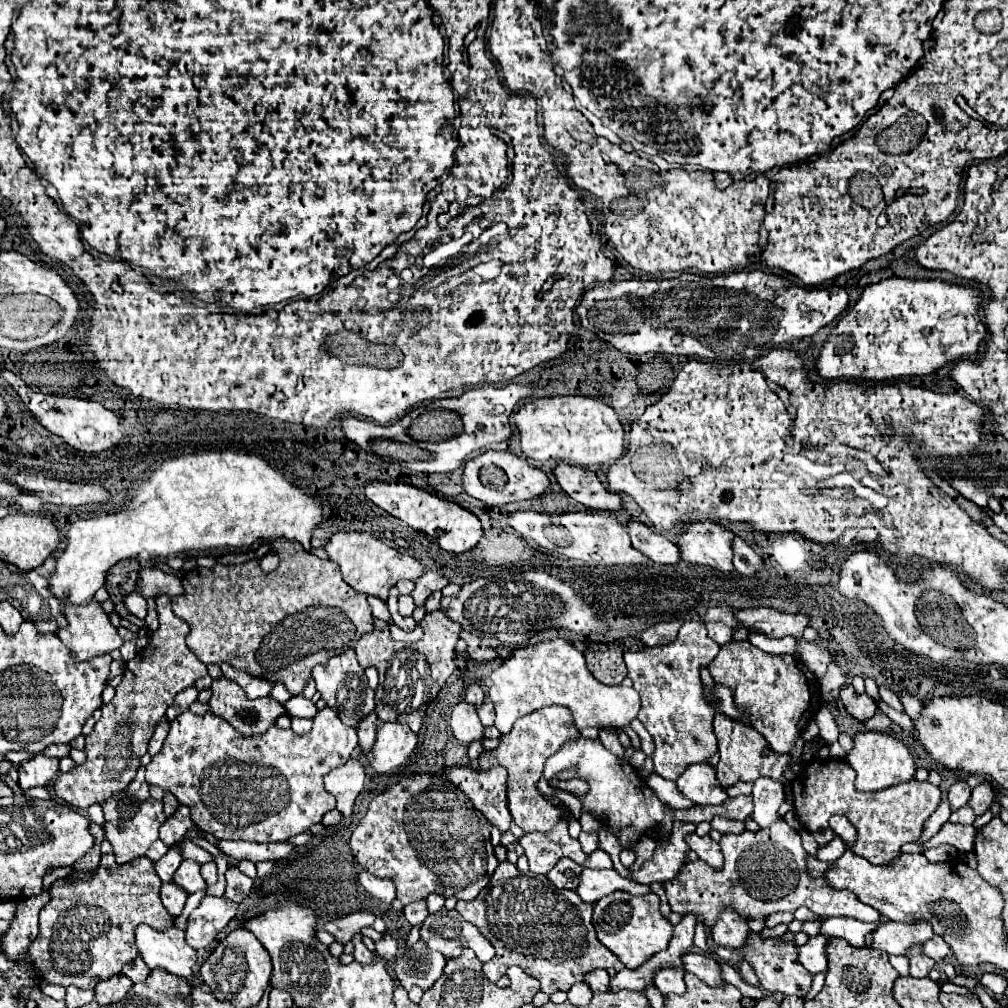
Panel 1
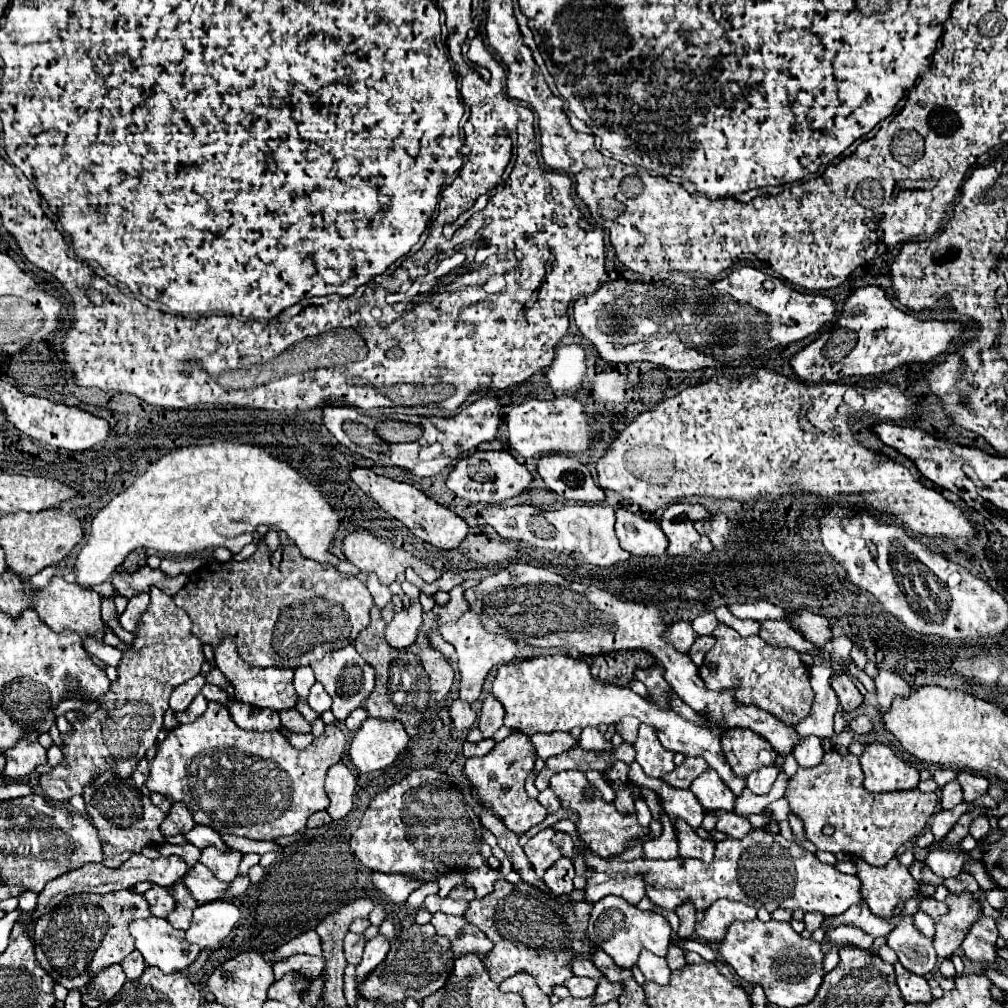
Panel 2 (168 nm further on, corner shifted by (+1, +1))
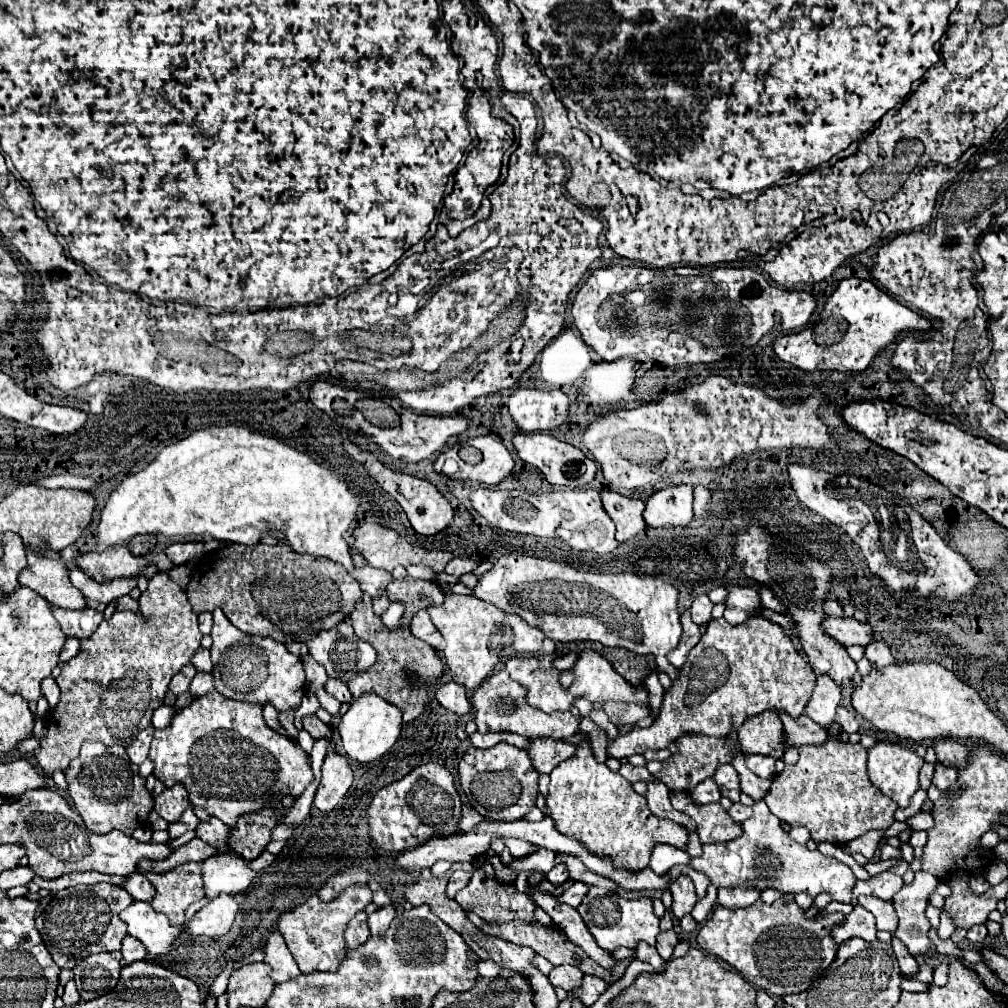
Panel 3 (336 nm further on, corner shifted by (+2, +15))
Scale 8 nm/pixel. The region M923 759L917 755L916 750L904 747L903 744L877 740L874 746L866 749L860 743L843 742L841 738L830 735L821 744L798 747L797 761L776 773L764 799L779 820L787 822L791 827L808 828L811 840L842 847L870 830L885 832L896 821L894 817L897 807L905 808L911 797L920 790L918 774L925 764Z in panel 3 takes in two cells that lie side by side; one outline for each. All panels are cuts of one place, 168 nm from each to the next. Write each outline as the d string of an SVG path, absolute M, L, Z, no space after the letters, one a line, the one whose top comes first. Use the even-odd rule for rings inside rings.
M833 735L828 736L821 744L798 747L797 761L786 765L782 772L776 773L772 778L764 797L765 802L779 820L787 822L791 827L808 828L810 839L817 843L830 842L842 847L870 830L885 832L896 821L894 817L898 805L871 783L867 773L867 759L867 749L860 743L843 742Z
M877 740L874 746L867 749L867 773L871 783L879 788L885 796L897 803L898 807L905 808L911 797L920 790L918 774L925 764L924 758L917 755L916 750L899 745Z

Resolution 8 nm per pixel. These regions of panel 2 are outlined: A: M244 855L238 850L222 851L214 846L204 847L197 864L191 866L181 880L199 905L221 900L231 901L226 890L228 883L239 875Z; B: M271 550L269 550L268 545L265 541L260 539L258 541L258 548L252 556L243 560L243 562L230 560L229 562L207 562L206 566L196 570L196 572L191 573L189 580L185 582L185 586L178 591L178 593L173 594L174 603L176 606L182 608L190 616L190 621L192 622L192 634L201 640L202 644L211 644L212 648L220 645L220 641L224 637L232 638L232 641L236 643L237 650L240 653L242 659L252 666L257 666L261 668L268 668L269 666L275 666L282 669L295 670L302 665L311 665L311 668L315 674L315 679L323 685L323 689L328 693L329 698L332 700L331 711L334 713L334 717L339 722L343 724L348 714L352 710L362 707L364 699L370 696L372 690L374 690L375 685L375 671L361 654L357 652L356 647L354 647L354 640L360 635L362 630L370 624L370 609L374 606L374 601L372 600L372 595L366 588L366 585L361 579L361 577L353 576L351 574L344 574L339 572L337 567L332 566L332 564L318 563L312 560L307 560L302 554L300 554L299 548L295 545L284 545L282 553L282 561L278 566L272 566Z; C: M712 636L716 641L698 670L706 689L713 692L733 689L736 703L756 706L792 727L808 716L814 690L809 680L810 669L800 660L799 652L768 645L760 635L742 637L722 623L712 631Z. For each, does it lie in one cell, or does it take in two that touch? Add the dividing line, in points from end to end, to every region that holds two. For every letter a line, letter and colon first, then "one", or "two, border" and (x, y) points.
A: two, border (199, 860), (215, 877), (227, 883)
B: two, border (352, 643), (326, 653), (311, 665)
C: one

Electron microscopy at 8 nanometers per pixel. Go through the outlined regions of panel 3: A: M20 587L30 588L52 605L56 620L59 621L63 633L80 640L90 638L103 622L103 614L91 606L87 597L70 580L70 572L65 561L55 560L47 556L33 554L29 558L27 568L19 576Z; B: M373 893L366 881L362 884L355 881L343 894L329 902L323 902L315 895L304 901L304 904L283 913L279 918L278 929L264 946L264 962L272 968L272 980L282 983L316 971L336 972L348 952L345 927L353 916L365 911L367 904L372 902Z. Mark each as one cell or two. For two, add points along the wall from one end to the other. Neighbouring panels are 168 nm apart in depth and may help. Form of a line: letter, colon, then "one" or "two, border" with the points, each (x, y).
A: two, border (52, 605), (72, 610), (81, 610), (89, 606)
B: two, border (277, 929), (284, 939), (290, 954), (303, 973)

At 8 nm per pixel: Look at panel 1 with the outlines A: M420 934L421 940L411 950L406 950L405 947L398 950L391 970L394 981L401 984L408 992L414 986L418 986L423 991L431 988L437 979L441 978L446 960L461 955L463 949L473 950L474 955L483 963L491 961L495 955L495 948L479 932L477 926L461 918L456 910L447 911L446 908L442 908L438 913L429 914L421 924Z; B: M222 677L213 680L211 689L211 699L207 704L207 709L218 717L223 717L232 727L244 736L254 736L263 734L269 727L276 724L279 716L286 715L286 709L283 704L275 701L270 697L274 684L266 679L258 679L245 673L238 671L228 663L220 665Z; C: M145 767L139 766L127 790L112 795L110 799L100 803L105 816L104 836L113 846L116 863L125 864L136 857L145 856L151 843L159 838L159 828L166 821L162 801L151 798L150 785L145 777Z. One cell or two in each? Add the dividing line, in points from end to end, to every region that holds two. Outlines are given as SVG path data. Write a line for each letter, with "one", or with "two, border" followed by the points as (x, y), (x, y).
A: two, border (422, 939), (423, 944), (429, 950), (438, 951), (446, 959)
B: two, border (222, 676), (224, 675), (232, 680), (248, 698), (269, 696)
C: two, border (125, 792), (129, 792), (139, 800), (149, 798)

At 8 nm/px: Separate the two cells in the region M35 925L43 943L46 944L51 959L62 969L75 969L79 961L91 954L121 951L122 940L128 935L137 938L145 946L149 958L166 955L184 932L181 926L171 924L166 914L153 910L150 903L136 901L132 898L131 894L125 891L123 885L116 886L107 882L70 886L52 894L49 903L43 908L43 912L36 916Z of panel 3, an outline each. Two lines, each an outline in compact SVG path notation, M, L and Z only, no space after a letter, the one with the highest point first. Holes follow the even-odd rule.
M99 882L91 885L70 886L50 896L49 903L43 908L43 912L36 916L35 925L53 962L62 969L75 969L79 961L91 954L121 951L122 940L128 936L128 933L127 924L121 920L120 913L133 902L136 900L125 891L123 885Z
M136 901L130 904L120 913L121 920L127 924L128 935L137 938L145 946L149 958L166 955L171 950L171 946L183 935L183 928L171 924L166 914L156 912L150 903Z

